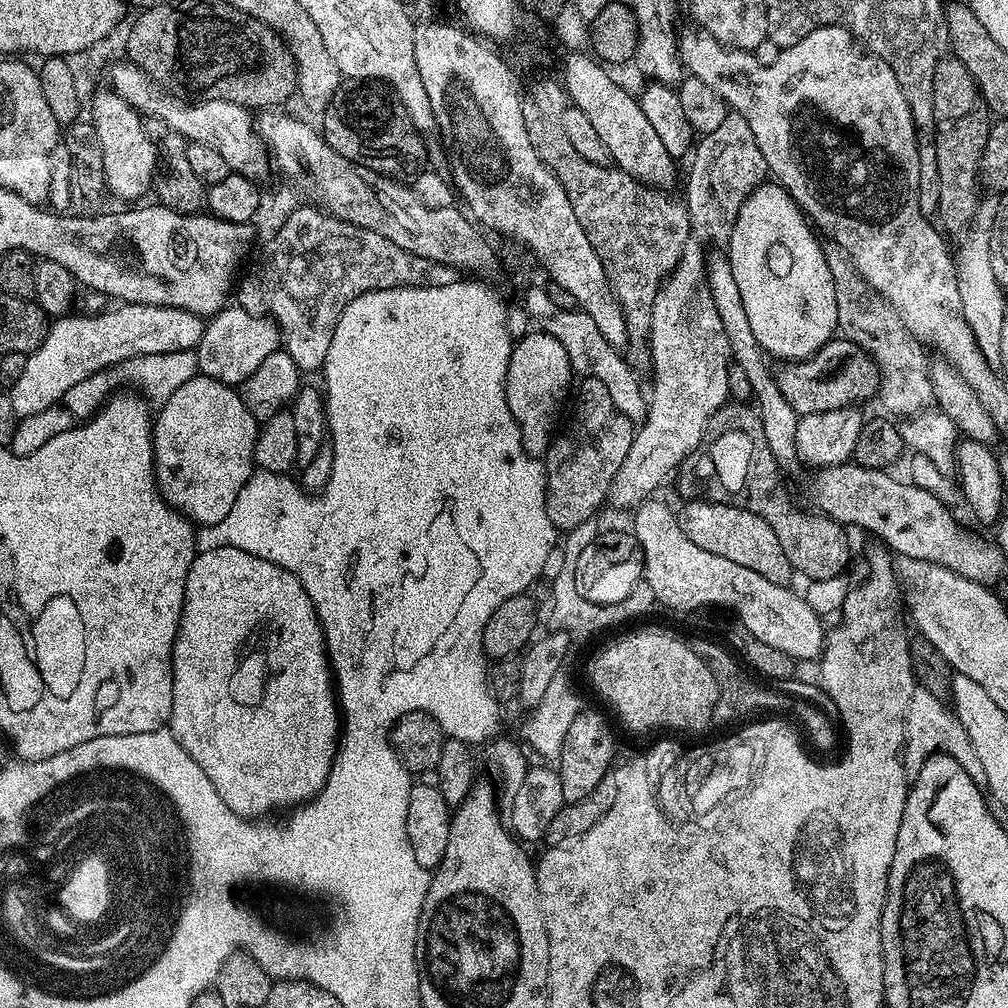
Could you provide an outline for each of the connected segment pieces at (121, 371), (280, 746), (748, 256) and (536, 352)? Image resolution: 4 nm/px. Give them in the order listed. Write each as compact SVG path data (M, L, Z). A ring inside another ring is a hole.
M184 349L174 354L140 355L138 358L126 359L104 371L95 372L89 378L78 382L77 385L70 386L61 403L63 407L70 410L75 419L91 419L103 408L105 402L117 390L120 390L116 388L128 384L140 388L145 393L142 394L151 403L156 402L156 405L160 406L170 398L171 394L174 394L175 390L178 390L179 386L196 376L198 371L197 356L191 349Z
M229 544L221 548L215 548L214 550L197 551L196 557L192 560L192 565L188 571L188 577L186 578L184 609L180 615L180 625L176 631L176 641L172 643L172 719L170 721L170 731L174 739L184 747L184 753L190 754L192 763L199 766L202 774L206 774L210 786L214 786L216 796L222 798L225 809L238 814L242 818L264 818L267 817L264 816L267 812L276 812L279 808L288 808L287 810L295 809L301 804L308 803L312 797L317 796L324 789L324 783L328 781L328 776L332 772L332 764L336 761L336 753L342 735L342 712L338 707L338 692L334 687L334 677L328 658L328 649L324 642L324 632L320 628L320 619L316 617L316 605L313 597L310 595L309 589L305 588L303 580L294 578L292 572L282 570L280 564L266 562L262 558L254 558L254 554L246 554L246 550L238 550Z
M765 182L756 187L754 191L742 202L742 210L738 210L738 218L734 222L732 231L728 233L726 241L726 251L730 258L730 266L734 269L734 278L738 285L738 290L742 293L742 306L746 310L746 315L750 317L750 327L754 329L754 338L758 338L761 348L765 353L774 354L784 360L806 360L815 354L827 340L833 339L837 335L838 329L838 302L834 298L834 278L830 274L830 266L824 257L824 250L821 241L816 241L817 233L813 225L809 223L799 206L794 202L794 198L783 188L781 184L775 182Z
M539 330L531 331L512 345L506 370L506 402L510 406L510 414L514 414L524 452L543 458L548 455L548 447L557 435L556 419L568 396L574 373L570 358L558 338L550 338L550 334Z

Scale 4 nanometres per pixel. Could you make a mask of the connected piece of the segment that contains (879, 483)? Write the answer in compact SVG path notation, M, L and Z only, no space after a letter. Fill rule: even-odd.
M845 462L842 464L829 464L821 467L820 472L812 480L812 500L816 503L814 506L817 513L824 513L831 519L834 519L843 526L856 528L865 528L868 532L873 532L876 536L881 536L883 543L897 557L909 556L918 558L926 562L938 562L954 574L962 574L962 578L970 578L979 584L996 586L1000 580L1000 575L1004 572L1004 560L1006 553L1001 550L999 543L987 540L984 536L972 532L971 527L960 524L950 514L950 510L934 494L914 486L911 482L905 482L903 479L895 480L888 470L881 470L875 466L865 466L855 462Z

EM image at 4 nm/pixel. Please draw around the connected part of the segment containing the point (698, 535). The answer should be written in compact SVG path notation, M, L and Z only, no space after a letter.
M690 500L683 506L685 507L684 509L679 509L678 519L682 530L686 534L686 538L690 538L690 542L694 542L694 546L702 546L702 550L710 550L710 554L718 554L718 558L730 558L730 562L738 562L738 566L746 566L746 570L754 570L758 574L762 574L762 578L766 578L766 582L774 582L775 584L783 584L785 586L793 583L791 580L794 577L794 571L790 559L786 558L786 550L778 542L778 537L774 534L774 530L770 530L770 522L766 522L758 514L754 514L745 508L739 508L733 504L715 504L712 500Z

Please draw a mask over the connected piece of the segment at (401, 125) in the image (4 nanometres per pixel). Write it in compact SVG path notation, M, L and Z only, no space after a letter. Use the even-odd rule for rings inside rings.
M378 80L341 83L334 98L324 109L322 119L324 119L324 128L322 127L324 141L342 158L366 166L370 170L374 170L379 176L391 176L393 180L401 182L415 178L425 171L427 164L424 163L428 160L428 152L424 149L425 137L414 126L410 114L406 114L406 106L402 106L395 91L388 85L382 84Z

